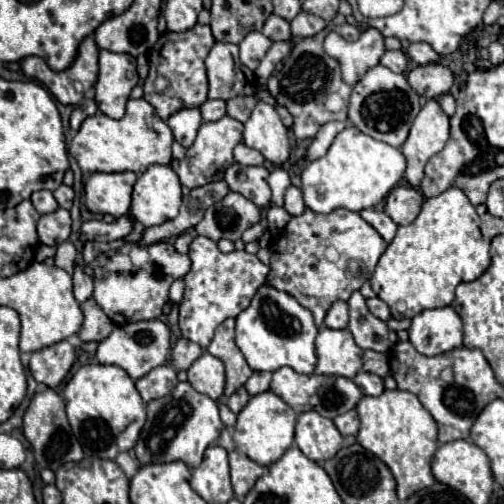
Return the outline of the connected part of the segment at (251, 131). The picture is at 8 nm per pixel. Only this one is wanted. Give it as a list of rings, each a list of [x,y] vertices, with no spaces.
[[[262,101],[256,103],[250,119],[244,123],[244,143],[260,151],[270,163],[284,163],[290,155],[288,129],[280,121],[276,109]]]

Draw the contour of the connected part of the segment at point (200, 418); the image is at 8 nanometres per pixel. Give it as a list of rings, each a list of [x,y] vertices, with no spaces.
[[[178,383],[170,395],[148,403],[146,413],[148,419],[134,447],[136,457],[142,465],[184,461],[190,469],[194,469],[202,463],[204,451],[218,441],[224,429],[216,401],[210,399],[208,395],[194,391],[190,383]]]

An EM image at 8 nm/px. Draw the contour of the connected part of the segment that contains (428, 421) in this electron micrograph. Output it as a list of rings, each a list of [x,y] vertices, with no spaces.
[[[398,389],[384,391],[380,397],[366,395],[358,403],[356,411],[360,415],[360,431],[356,435],[356,441],[390,467],[398,485],[396,491],[400,501],[434,483],[430,463],[434,451],[438,449],[438,429],[436,421],[432,415],[428,415],[428,411],[424,411],[416,395]]]

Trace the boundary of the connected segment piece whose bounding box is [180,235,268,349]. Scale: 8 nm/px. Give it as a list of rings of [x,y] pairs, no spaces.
[[[200,235],[194,237],[188,255],[192,261],[192,269],[184,277],[186,289],[180,303],[180,329],[186,339],[206,349],[214,337],[216,327],[228,317],[238,317],[250,305],[252,297],[266,283],[268,265],[246,251],[222,253],[214,241]]]

